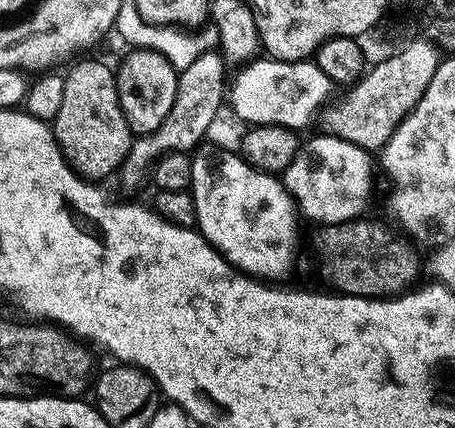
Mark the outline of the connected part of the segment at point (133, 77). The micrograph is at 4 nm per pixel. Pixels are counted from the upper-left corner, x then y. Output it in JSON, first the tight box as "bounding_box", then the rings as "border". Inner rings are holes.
{"bounding_box":[115,48,179,135],"border":[[[135,48],[130,53],[131,55],[117,66],[115,83],[119,103],[132,135],[152,134],[154,130],[161,128],[165,116],[169,116],[169,108],[173,108],[173,96],[177,96],[179,76],[173,64],[169,64],[169,60],[165,60],[165,56],[157,52]]]}

